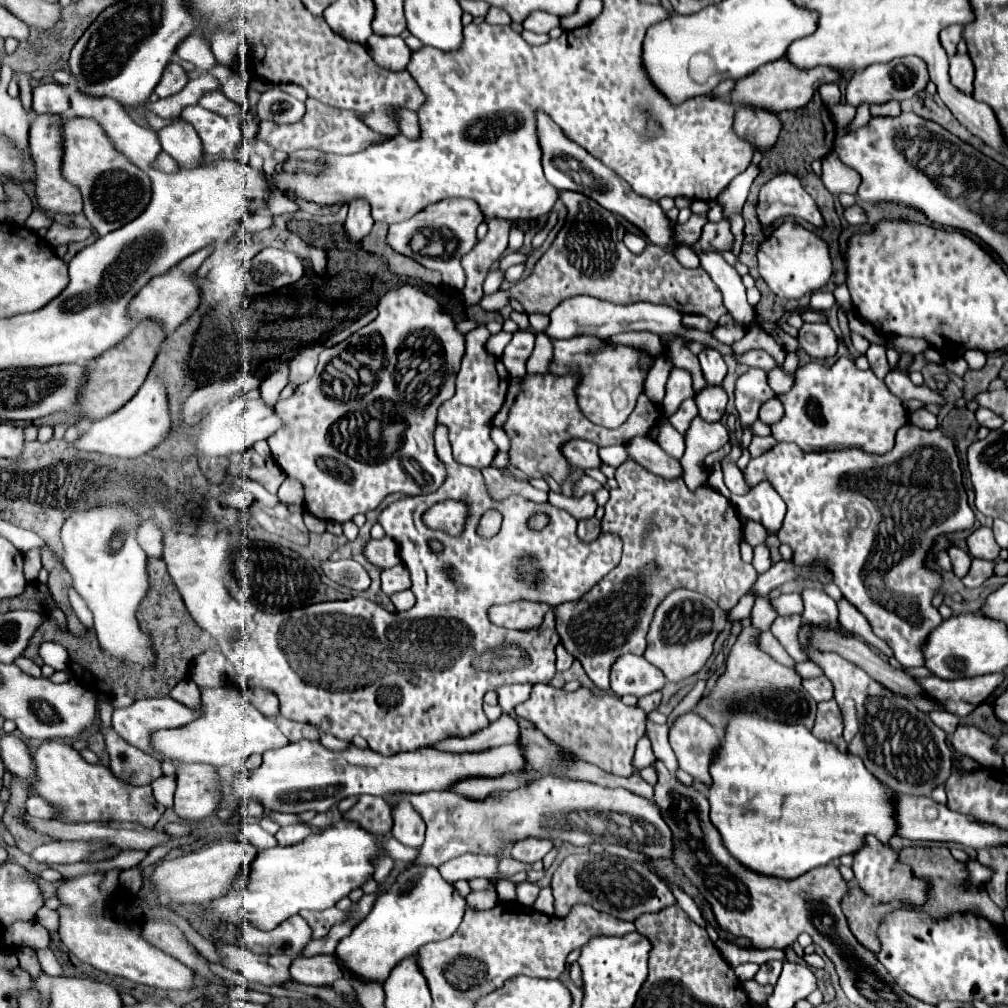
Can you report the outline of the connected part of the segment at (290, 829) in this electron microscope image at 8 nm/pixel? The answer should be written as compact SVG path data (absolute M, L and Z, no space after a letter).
M298 822L298 824L282 826L282 828L276 832L276 840L278 840L280 846L298 844L298 842L302 842L308 834L310 834L310 826L304 824L304 822Z

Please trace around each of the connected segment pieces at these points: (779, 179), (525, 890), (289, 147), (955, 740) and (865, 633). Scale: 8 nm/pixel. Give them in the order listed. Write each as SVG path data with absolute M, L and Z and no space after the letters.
M780 174L762 186L756 214L762 228L768 228L774 220L784 216L804 218L816 228L824 226L824 218L816 202L792 174Z
M522 882L522 884L518 884L516 892L518 892L518 902L520 902L520 904L524 904L524 906L532 906L532 904L534 904L534 900L538 898L540 888L538 888L536 884Z
M308 98L306 114L296 124L274 124L272 120L260 122L260 140L268 140L276 150L284 150L288 154L300 150L300 148L318 148L332 154L354 154L364 148L368 148L374 140L386 140L386 136L370 130L354 112L350 110L338 110L332 106L326 106L318 100Z
M960 726L952 736L952 744L962 754L970 756L985 767L1002 768L1002 756L994 750L995 741L974 726Z
M842 598L842 600L838 602L838 608L840 608L838 622L842 624L844 630L848 630L848 632L852 632L852 634L860 634L868 644L872 644L874 648L878 648L886 658L892 656L890 646L888 646L884 640L880 640L878 636L874 636L874 632L870 630L868 620L866 620L858 610L854 610L854 606L852 606L846 598Z

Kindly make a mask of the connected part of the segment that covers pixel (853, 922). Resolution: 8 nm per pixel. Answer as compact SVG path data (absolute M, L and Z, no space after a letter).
M850 884L846 896L842 898L842 912L846 912L848 926L854 932L856 940L864 948L870 948L870 952L876 954L880 948L880 942L876 936L878 924L882 922L886 912L900 908L900 904L902 902L886 902L876 906L876 902L870 900L866 892L862 892L856 884Z

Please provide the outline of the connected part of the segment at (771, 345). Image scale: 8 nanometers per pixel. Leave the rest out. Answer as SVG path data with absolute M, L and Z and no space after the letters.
M754 326L754 328L748 328L744 338L734 342L734 348L736 348L736 354L742 354L746 350L752 350L752 348L760 348L764 352L768 352L770 356L774 356L776 364L782 366L782 360L786 358L786 350L760 326Z

